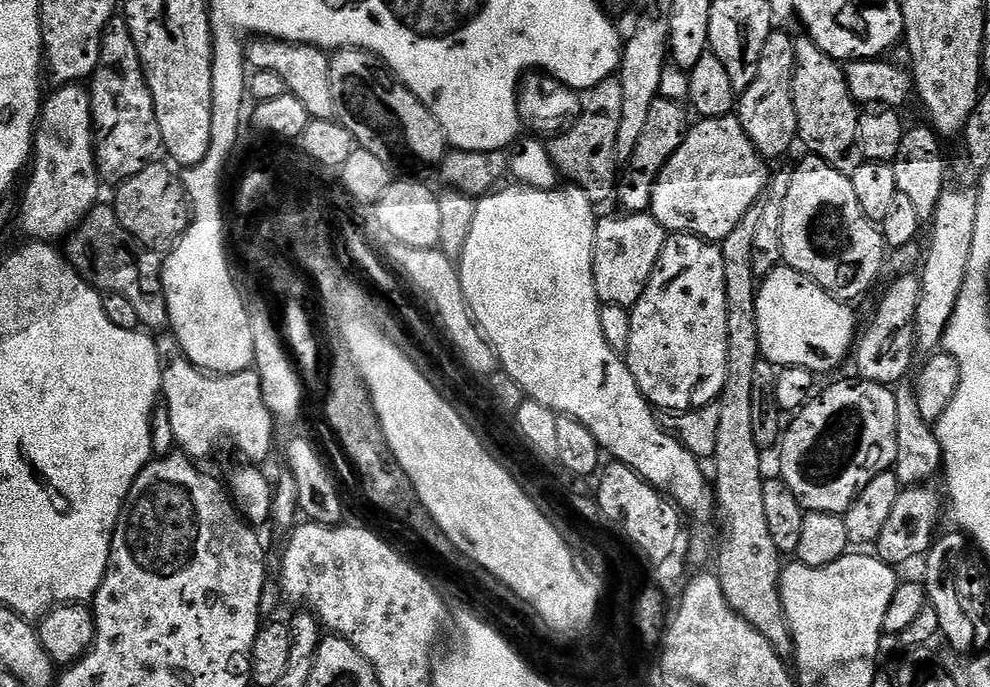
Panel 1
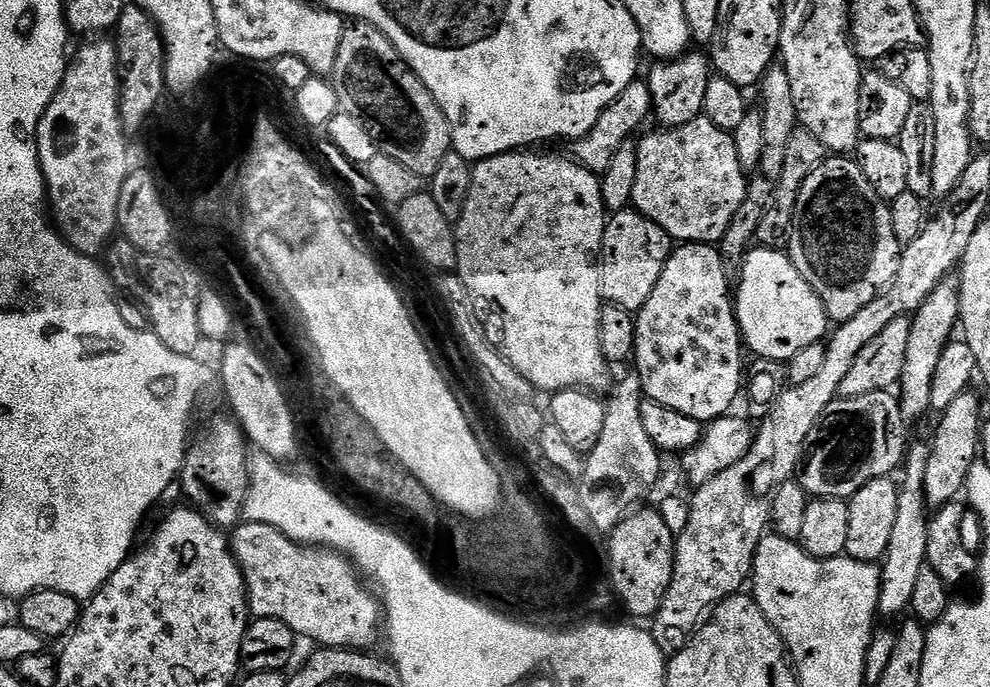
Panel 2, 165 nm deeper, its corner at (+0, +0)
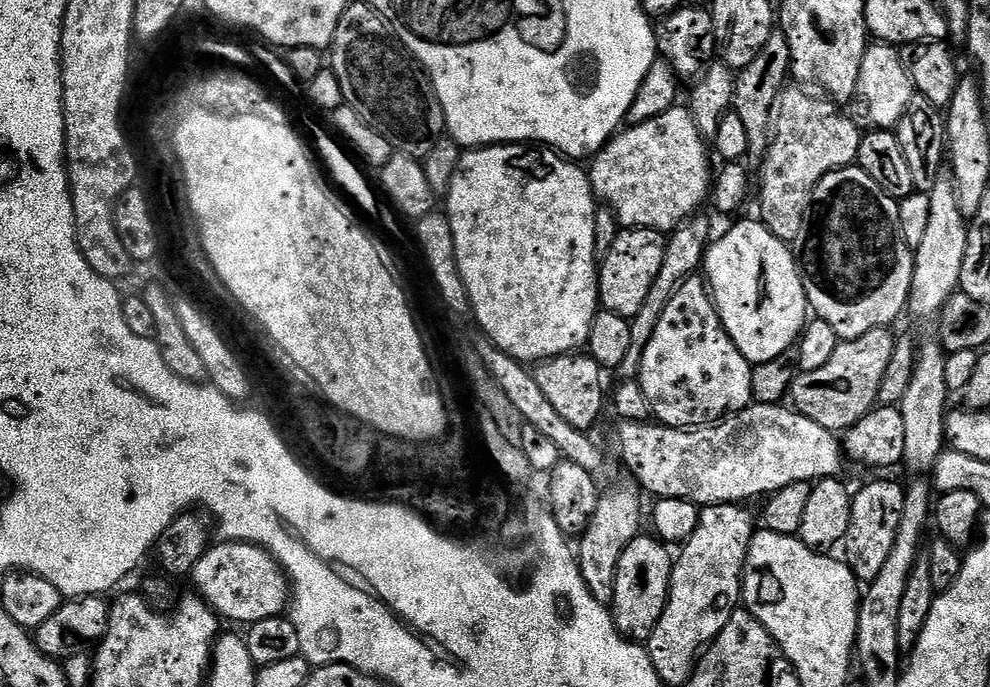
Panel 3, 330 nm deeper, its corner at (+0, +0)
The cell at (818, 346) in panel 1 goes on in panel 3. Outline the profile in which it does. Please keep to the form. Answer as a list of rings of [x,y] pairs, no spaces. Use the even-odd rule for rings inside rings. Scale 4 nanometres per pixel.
[[[756,218],[744,220],[734,225],[725,236],[719,236],[709,243],[702,265],[702,276],[716,304],[716,312],[734,346],[738,346],[752,365],[770,362],[799,341],[800,333],[810,319],[808,299],[800,281],[800,269],[796,266],[793,249]]]

